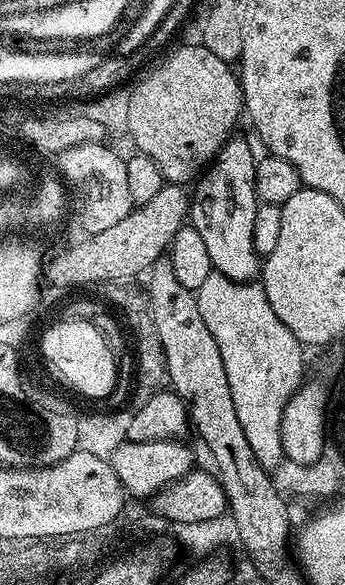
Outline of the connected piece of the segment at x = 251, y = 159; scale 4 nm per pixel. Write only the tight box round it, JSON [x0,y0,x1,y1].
[190,136,262,282]

